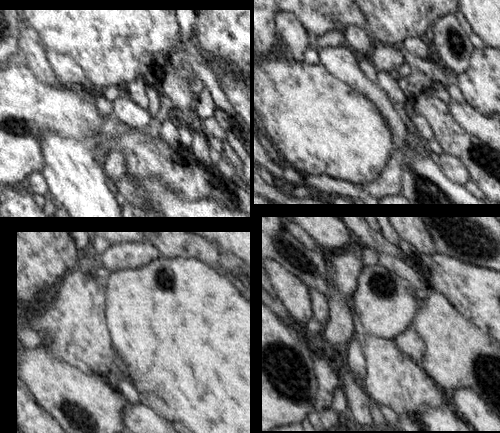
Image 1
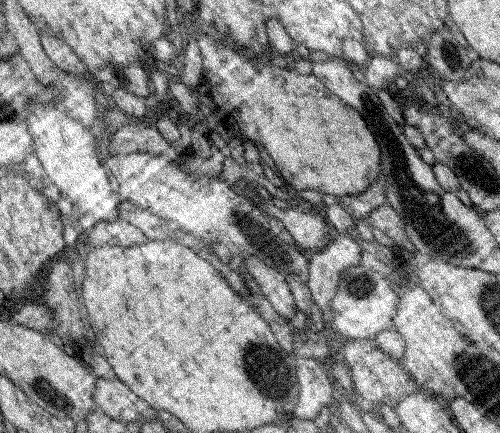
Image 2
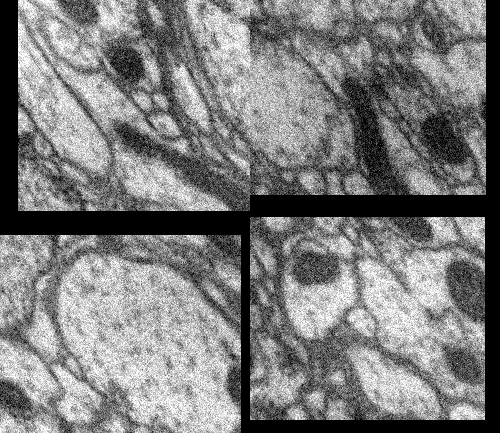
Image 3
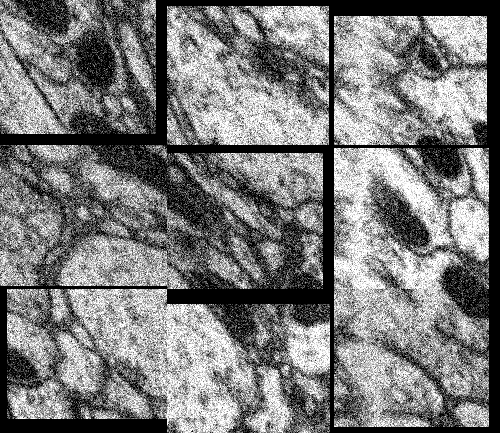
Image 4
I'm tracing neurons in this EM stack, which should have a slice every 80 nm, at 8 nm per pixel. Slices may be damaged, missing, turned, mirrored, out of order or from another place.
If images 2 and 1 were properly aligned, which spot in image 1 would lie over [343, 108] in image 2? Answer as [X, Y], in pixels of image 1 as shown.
[347, 95]

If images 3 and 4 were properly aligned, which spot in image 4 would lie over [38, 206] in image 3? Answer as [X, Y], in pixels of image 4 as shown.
[20, 217]

